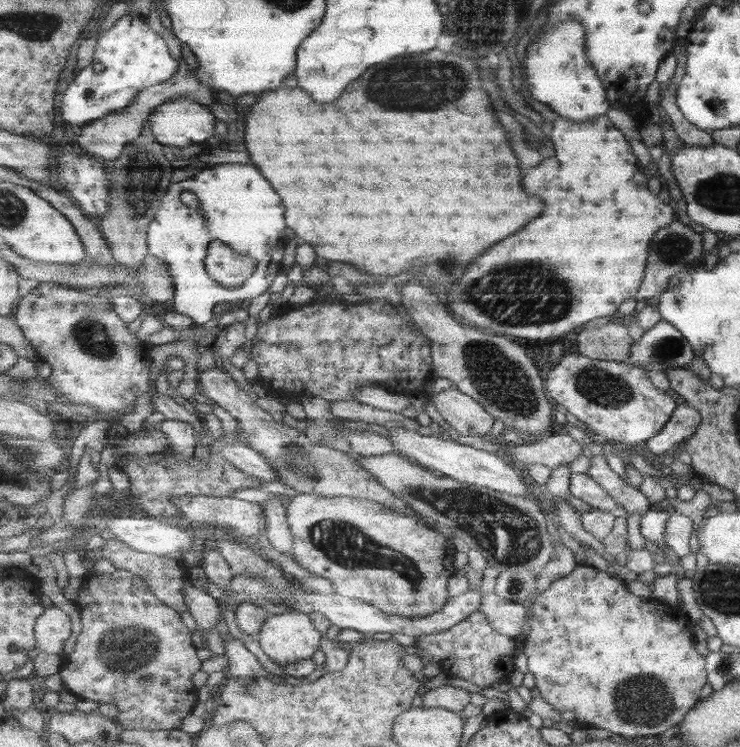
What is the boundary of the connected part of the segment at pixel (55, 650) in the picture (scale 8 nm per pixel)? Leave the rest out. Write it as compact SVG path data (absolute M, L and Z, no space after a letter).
M53 606L40 616L36 625L39 650L55 658L64 652L66 642L72 636L72 620L62 608Z

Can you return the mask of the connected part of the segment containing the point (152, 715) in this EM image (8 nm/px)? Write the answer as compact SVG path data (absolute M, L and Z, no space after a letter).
M117 569L113 574L88 574L83 580L79 600L76 604L81 613L84 628L78 636L74 652L64 659L63 666L59 670L66 689L80 699L93 700L100 704L117 704L121 711L118 716L118 723L122 726L122 729L178 730L184 718L193 714L196 704L199 703L199 689L194 684L194 676L202 670L203 662L199 655L199 649L196 648L196 644L192 640L193 632L182 620L181 612L174 610L174 607L168 606L167 603L160 600L136 574L124 569Z

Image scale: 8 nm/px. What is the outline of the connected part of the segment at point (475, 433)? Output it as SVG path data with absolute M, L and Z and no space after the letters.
M457 386L431 395L437 410L460 435L472 436L479 440L488 437L494 418L483 403L466 394Z

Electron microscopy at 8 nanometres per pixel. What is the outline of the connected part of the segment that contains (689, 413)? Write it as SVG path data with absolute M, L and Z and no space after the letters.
M683 402L676 406L670 420L662 427L659 434L646 442L646 448L654 456L666 456L674 445L692 437L700 421L702 416L688 402Z

